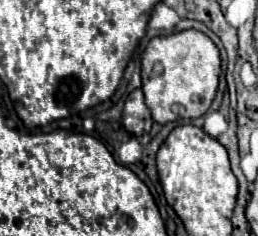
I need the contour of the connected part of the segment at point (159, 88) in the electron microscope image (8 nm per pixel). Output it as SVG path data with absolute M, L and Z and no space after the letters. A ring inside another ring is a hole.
M181 30L169 36L151 38L141 62L141 78L145 102L153 114L153 120L165 124L178 119L203 116L217 94L219 74L221 74L219 48L207 34L199 30ZM157 62L163 66L161 74L153 72L153 66Z

